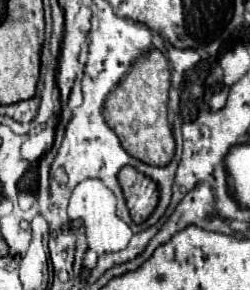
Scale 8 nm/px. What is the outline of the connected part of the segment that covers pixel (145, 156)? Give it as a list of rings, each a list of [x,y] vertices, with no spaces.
[[[151,50],[139,56],[125,78],[109,92],[103,116],[109,128],[119,136],[121,146],[137,160],[151,166],[165,166],[175,154],[175,140],[167,118],[167,92],[171,88],[171,68],[163,52]]]

